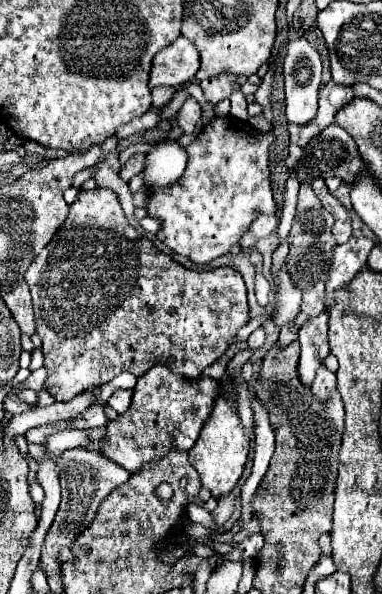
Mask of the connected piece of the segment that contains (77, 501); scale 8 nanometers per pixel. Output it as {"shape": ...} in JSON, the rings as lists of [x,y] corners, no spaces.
{"shape":[[[72,448],[66,450],[56,458],[56,470],[60,472],[60,486],[62,486],[62,502],[56,512],[54,524],[46,534],[44,546],[42,546],[42,558],[40,566],[46,572],[46,576],[62,576],[60,572],[60,550],[70,548],[74,540],[94,522],[98,506],[104,502],[104,498],[124,484],[130,478],[130,472],[126,472],[120,464],[106,458],[102,452],[86,450],[86,448]]]}

